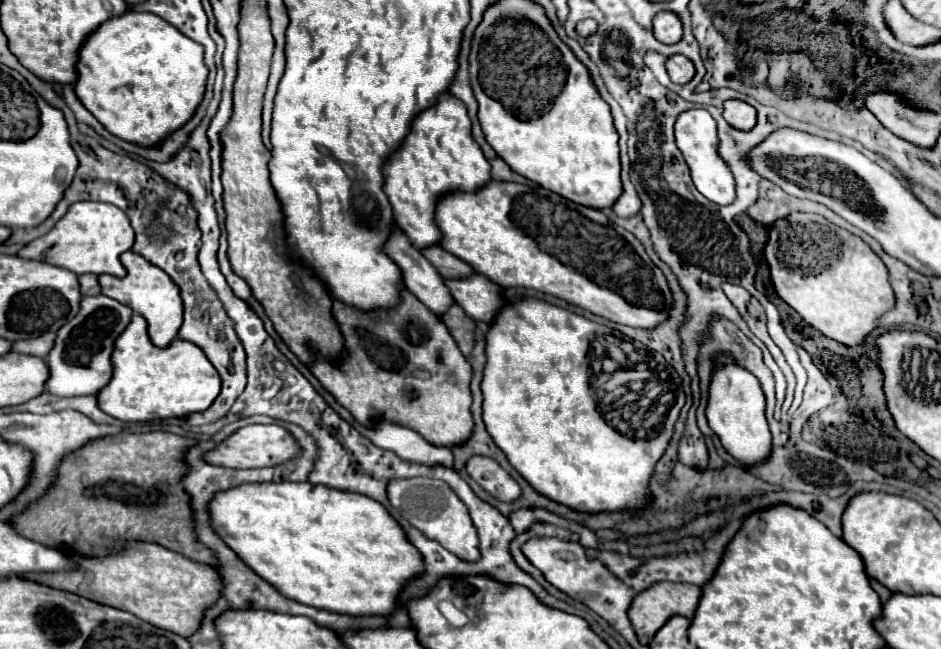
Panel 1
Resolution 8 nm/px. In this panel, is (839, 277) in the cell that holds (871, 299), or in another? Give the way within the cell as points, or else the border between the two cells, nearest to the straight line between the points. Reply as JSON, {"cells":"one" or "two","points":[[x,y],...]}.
{"cells":"one","points":[[857,284]]}

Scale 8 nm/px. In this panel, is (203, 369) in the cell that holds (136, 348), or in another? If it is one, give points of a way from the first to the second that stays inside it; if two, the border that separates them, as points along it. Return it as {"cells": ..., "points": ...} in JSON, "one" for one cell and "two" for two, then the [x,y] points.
{"cells":"one","points":[[139,345],[143,356]]}

